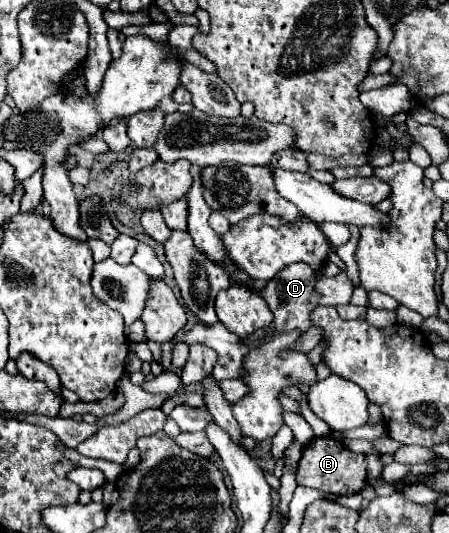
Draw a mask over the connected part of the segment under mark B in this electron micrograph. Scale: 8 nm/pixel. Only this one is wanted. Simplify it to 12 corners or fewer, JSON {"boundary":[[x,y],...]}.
{"boundary":[[332,436],[312,438],[298,486],[334,496],[368,484],[366,456]]}

